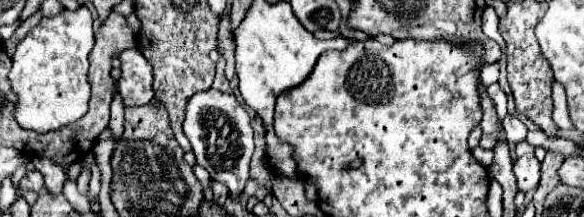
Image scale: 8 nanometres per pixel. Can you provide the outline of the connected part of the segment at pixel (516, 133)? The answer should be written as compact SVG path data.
M506 115L504 121L502 121L502 127L504 127L504 131L506 131L508 143L522 143L522 141L526 141L528 129L526 129L526 125L524 125L520 119Z

